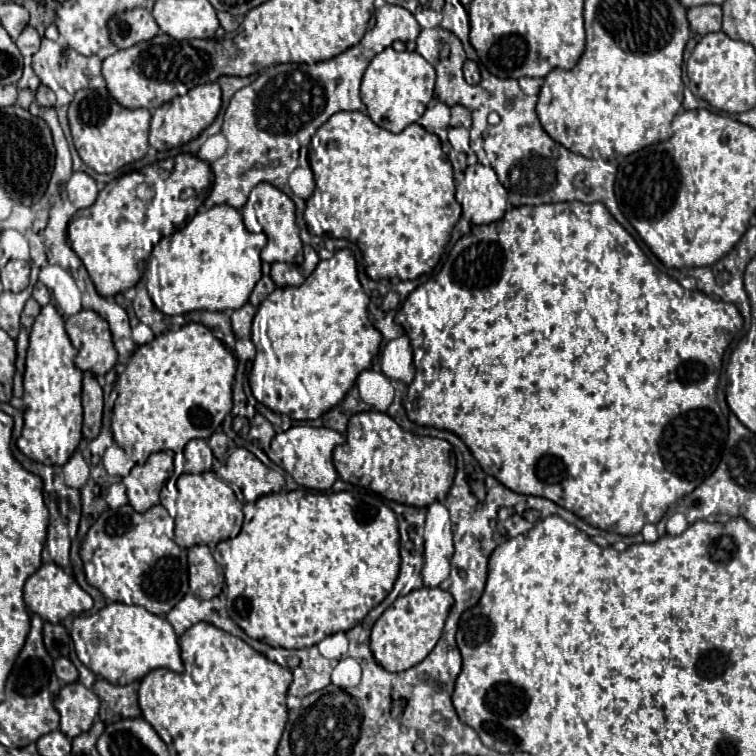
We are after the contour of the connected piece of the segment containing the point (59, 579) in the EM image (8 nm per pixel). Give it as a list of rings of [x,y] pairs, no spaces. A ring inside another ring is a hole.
[[[56,563],[42,565],[34,575],[30,575],[26,579],[24,603],[32,613],[40,615],[44,621],[48,621],[52,625],[64,621],[68,615],[78,615],[78,613],[92,609],[92,597],[86,591],[82,591],[80,585],[76,583],[76,579],[66,575],[62,571],[62,567],[58,567]]]

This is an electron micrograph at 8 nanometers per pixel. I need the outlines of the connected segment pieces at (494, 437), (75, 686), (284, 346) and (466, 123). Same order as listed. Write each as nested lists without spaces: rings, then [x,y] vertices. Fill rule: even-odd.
[[[574,201],[512,207],[500,221],[472,227],[472,231],[450,249],[438,275],[418,285],[406,297],[396,313],[396,323],[398,319],[410,337],[416,367],[416,377],[404,401],[408,419],[416,425],[456,433],[468,445],[480,467],[516,493],[546,497],[592,527],[618,535],[636,535],[646,523],[656,525],[672,503],[692,493],[718,465],[720,449],[728,435],[728,423],[716,403],[716,383],[722,369],[724,347],[728,347],[730,335],[742,327],[742,315],[734,303],[714,301],[698,289],[688,291],[672,277],[658,273],[634,237],[610,215],[604,203],[584,205]]]
[[[70,683],[60,689],[54,705],[60,713],[60,731],[74,739],[92,727],[98,715],[100,699],[82,683]]]
[[[340,249],[334,253],[334,257],[330,261],[320,261],[318,267],[314,269],[314,273],[300,285],[300,287],[278,287],[274,289],[258,307],[256,317],[252,321],[252,343],[256,347],[256,356],[253,360],[252,371],[250,371],[250,387],[256,401],[260,401],[262,405],[266,405],[268,409],[276,411],[276,413],[284,413],[290,419],[296,421],[310,421],[310,419],[318,419],[322,413],[330,411],[332,407],[336,407],[344,395],[350,391],[350,387],[354,385],[358,373],[362,373],[366,367],[370,367],[372,357],[380,351],[382,345],[382,335],[380,331],[370,323],[368,319],[368,297],[358,281],[358,271],[356,271],[356,261],[350,249]]]
[[[456,105],[450,109],[450,113],[452,113],[450,127],[466,127],[466,129],[472,127],[472,117],[470,117],[470,111],[466,107]]]

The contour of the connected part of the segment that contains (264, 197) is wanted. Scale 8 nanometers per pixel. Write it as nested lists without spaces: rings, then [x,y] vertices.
[[[260,183],[250,192],[246,204],[241,209],[241,214],[249,231],[263,232],[268,237],[268,245],[262,249],[262,261],[266,263],[282,261],[282,263],[302,265],[304,257],[302,257],[302,241],[296,225],[296,205],[286,193],[282,193],[270,183]]]

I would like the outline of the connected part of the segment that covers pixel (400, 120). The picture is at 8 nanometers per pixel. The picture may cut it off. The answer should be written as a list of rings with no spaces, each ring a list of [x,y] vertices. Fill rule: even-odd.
[[[386,47],[370,61],[362,77],[360,97],[368,109],[370,119],[376,125],[392,133],[400,133],[410,123],[416,123],[426,111],[426,105],[434,95],[434,81],[436,81],[434,67],[422,55],[418,55],[416,51],[398,53],[392,47]]]

